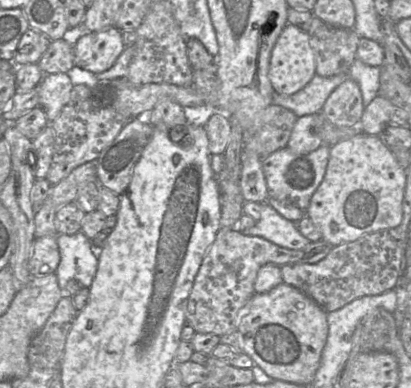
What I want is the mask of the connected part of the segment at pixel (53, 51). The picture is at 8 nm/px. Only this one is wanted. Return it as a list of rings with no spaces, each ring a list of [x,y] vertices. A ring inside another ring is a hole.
[[[73,39],[51,41],[38,66],[45,75],[71,71],[75,67]]]

